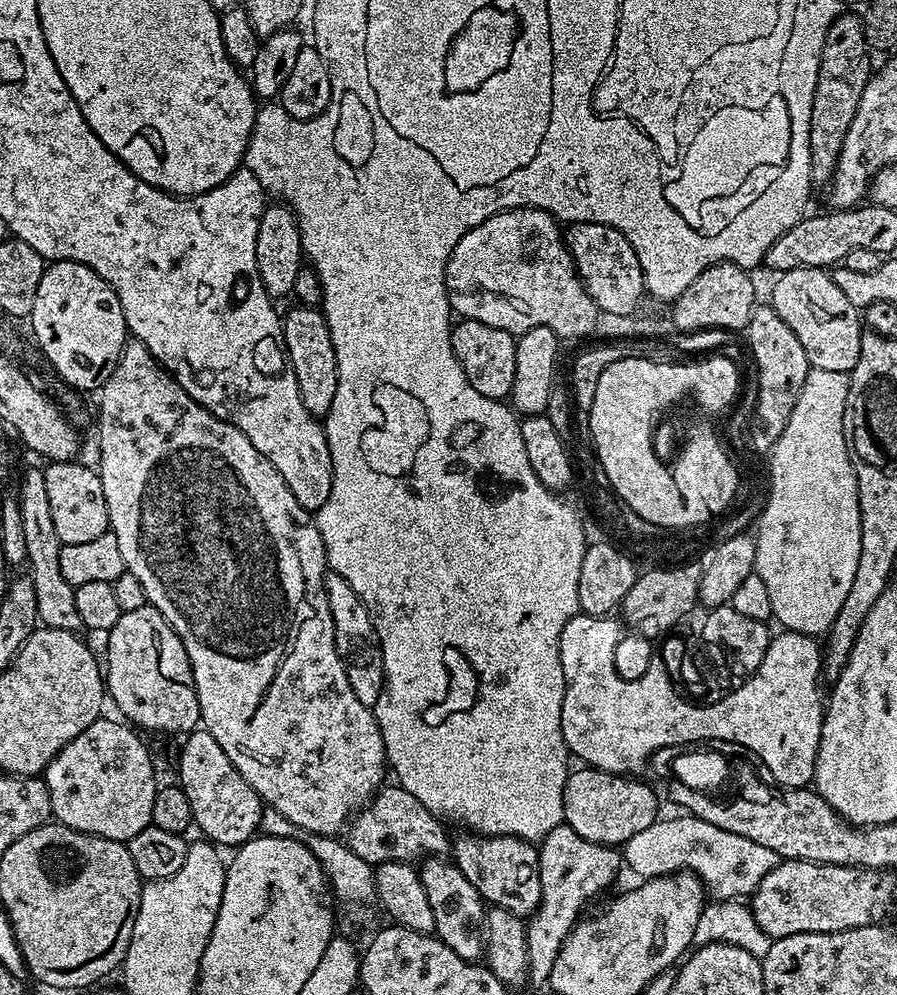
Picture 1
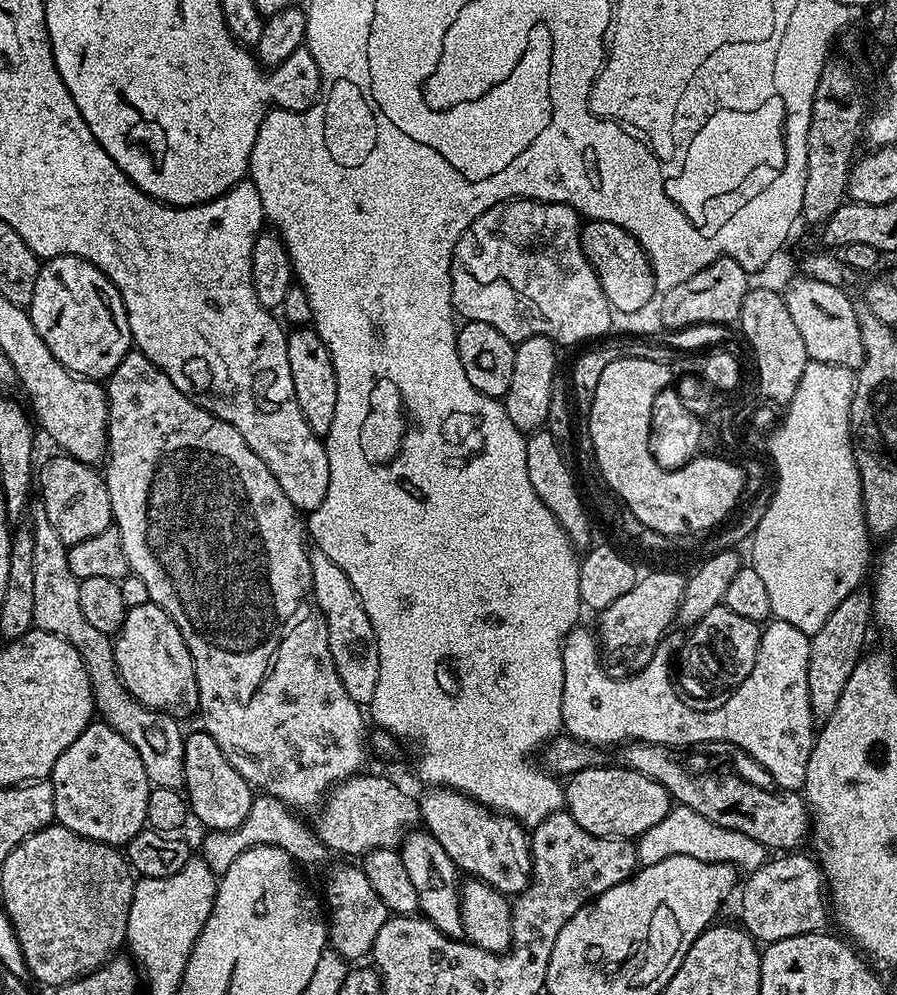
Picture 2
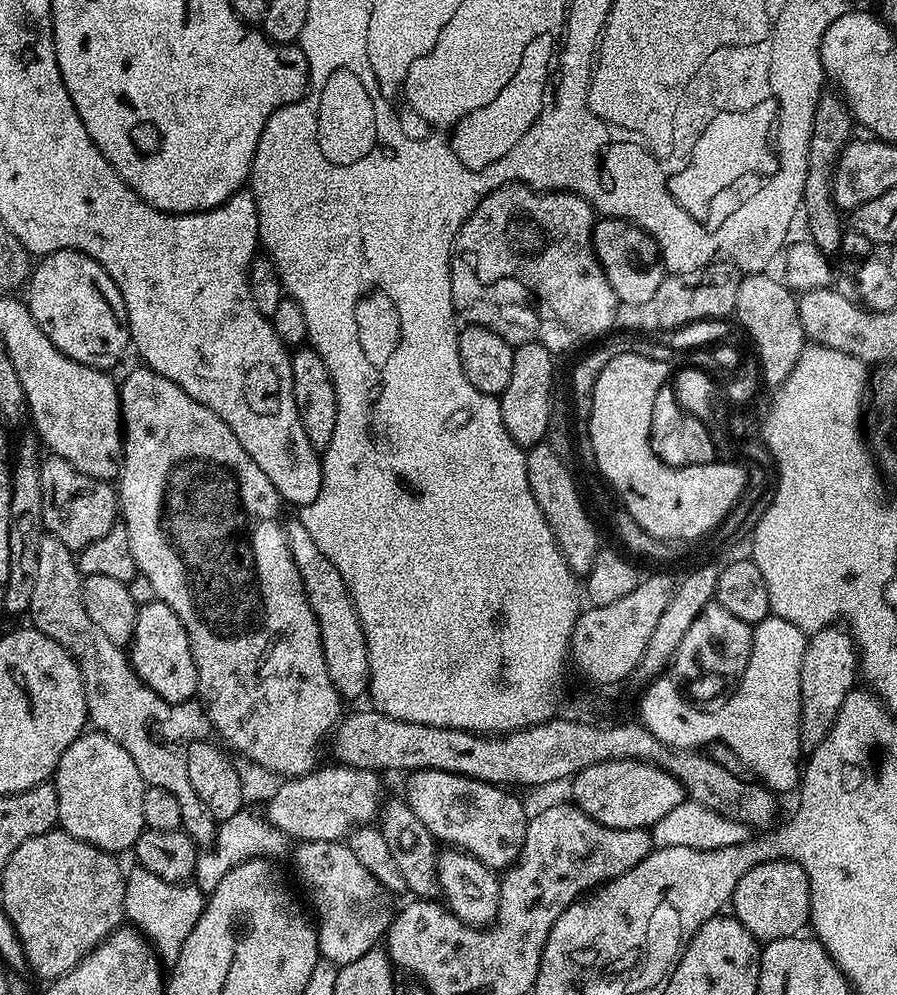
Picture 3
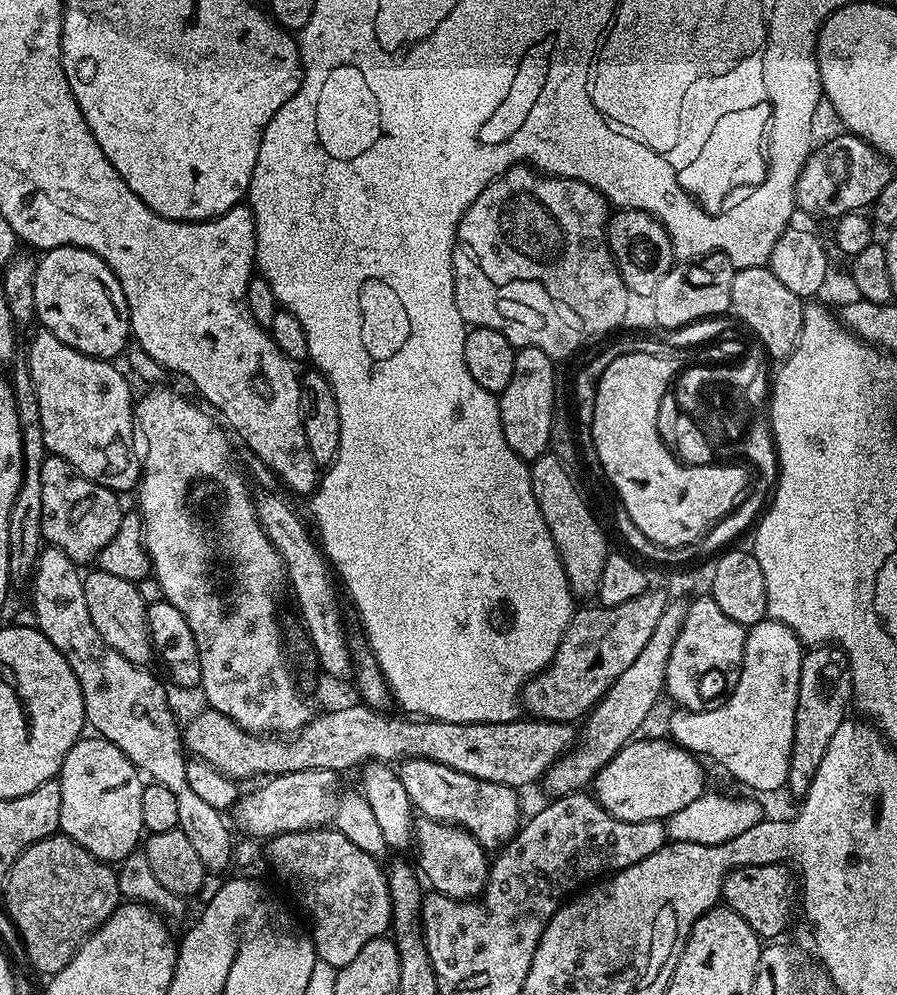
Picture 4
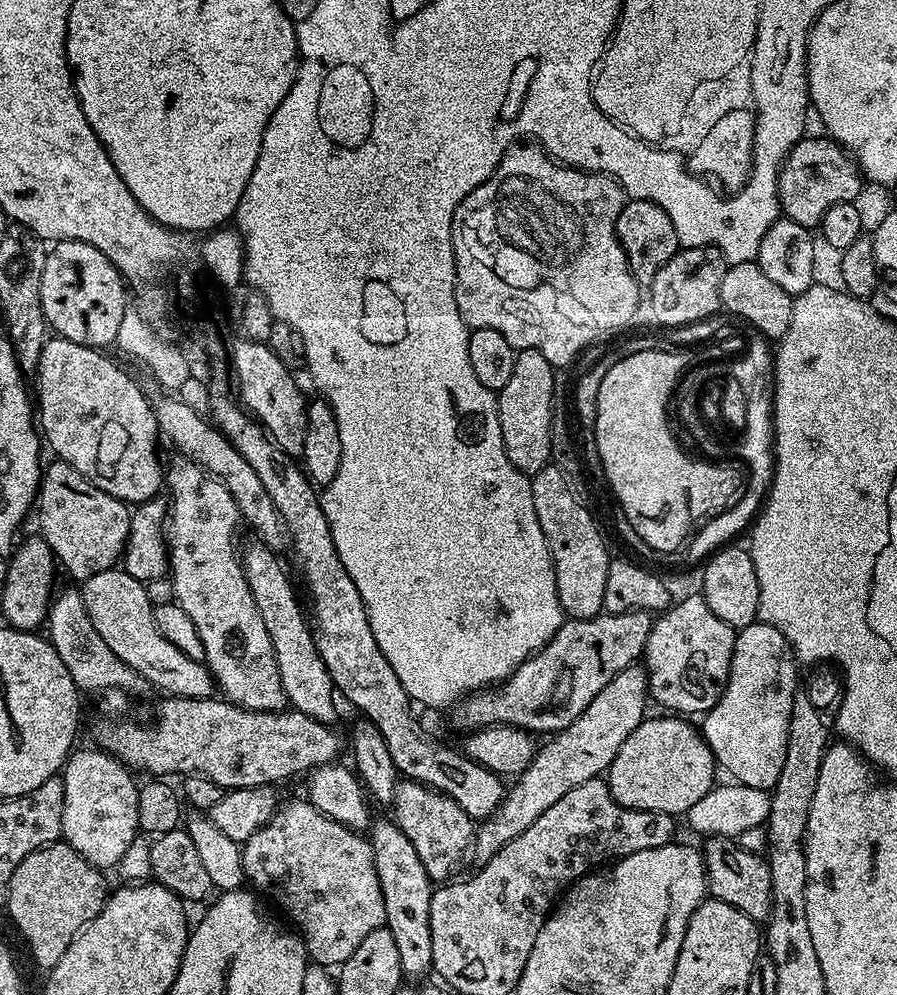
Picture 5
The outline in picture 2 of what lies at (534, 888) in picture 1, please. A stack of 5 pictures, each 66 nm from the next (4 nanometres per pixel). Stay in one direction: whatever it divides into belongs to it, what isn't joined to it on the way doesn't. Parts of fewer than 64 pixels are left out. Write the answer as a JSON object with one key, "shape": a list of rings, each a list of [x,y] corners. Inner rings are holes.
{"shape":[[[432,786],[427,791],[418,800],[423,827],[434,838],[438,838],[442,850],[450,854],[457,869],[489,884],[509,898],[523,892],[532,879],[532,842],[529,829],[514,817],[494,812],[465,792],[457,792],[455,788]]]}

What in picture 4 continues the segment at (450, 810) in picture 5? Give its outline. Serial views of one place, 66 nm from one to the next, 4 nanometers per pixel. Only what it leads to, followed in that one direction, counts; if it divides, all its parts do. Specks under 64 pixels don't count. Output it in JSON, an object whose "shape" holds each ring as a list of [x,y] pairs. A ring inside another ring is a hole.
{"shape":[[[422,818],[414,826],[414,844],[418,850],[417,867],[433,891],[455,900],[475,899],[483,893],[488,884],[490,858],[481,844],[464,828]]]}

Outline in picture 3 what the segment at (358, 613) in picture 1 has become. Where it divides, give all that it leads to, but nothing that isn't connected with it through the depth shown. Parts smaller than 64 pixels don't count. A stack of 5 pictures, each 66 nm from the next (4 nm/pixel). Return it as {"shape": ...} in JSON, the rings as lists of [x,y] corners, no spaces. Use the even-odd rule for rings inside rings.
{"shape":[[[292,518],[284,524],[284,533],[288,539],[288,549],[294,558],[294,566],[298,566],[298,574],[302,578],[302,586],[306,590],[306,598],[310,602],[310,610],[314,610],[314,618],[320,627],[322,650],[326,658],[326,674],[330,674],[330,682],[339,690],[345,701],[356,700],[368,692],[370,662],[368,661],[368,643],[362,630],[360,615],[348,593],[342,574],[322,550],[310,538],[306,526],[302,526],[299,518]]]}

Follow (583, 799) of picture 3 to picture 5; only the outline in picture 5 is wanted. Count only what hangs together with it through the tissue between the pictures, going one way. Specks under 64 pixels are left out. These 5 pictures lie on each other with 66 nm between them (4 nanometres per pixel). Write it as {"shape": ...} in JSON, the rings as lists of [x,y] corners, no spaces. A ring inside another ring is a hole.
{"shape":[[[660,714],[653,718],[645,718],[622,742],[622,750],[614,758],[614,762],[608,767],[606,783],[612,797],[624,808],[633,808],[643,812],[665,812],[667,816],[676,818],[681,814],[687,814],[690,806],[702,802],[706,794],[711,792],[717,783],[716,772],[718,765],[710,746],[704,741],[703,731],[692,724],[687,724],[687,719],[676,714]]]}

